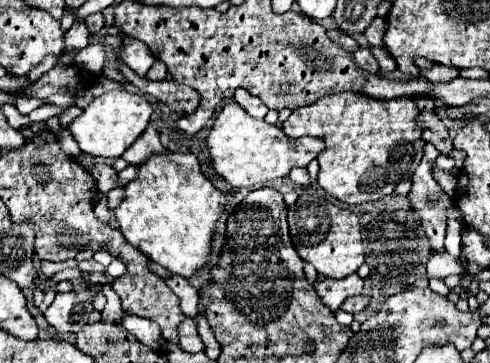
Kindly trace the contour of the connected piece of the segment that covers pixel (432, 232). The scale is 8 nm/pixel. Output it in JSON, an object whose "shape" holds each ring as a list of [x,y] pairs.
{"shape":[[[427,144],[425,156],[411,178],[413,186],[409,192],[409,200],[411,200],[411,210],[419,216],[419,228],[425,232],[431,250],[443,254],[447,212],[453,206],[453,200],[449,194],[443,192],[443,188],[433,176],[433,164],[437,156],[439,152],[431,144]]]}

